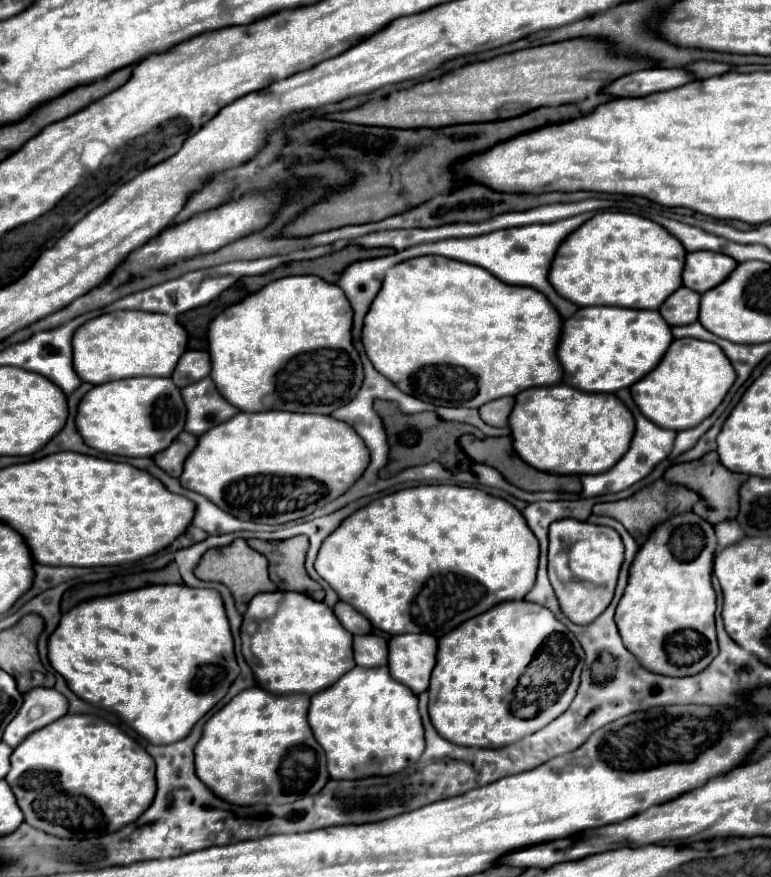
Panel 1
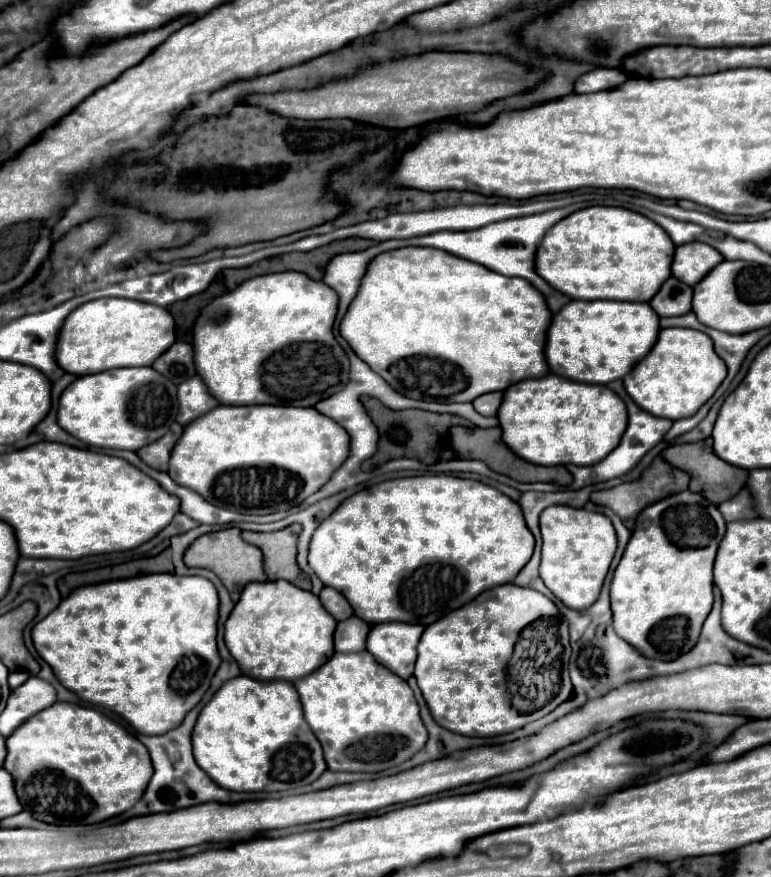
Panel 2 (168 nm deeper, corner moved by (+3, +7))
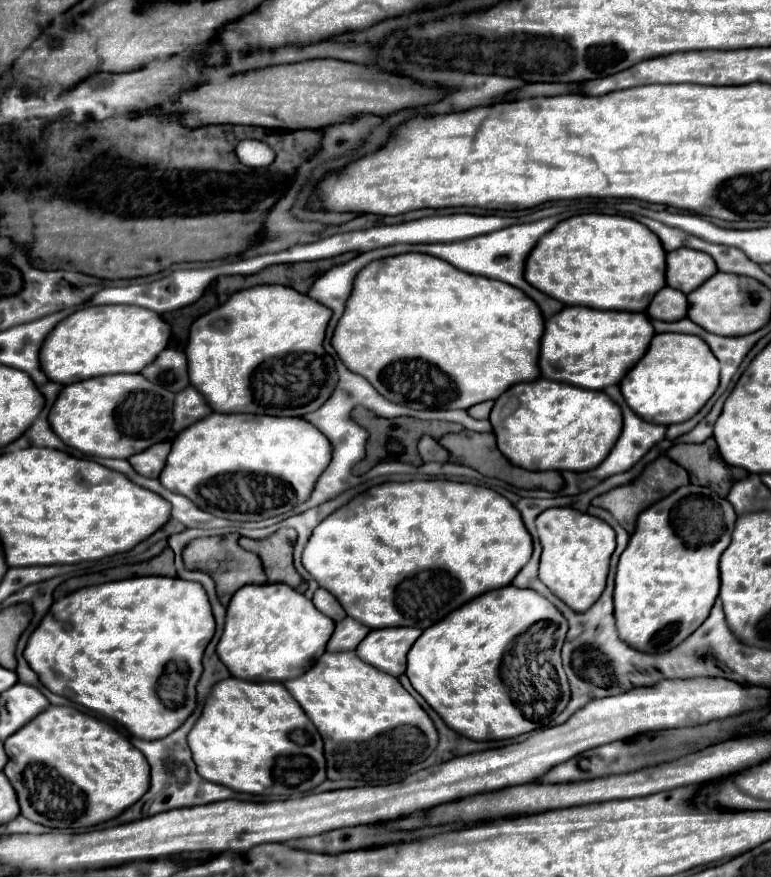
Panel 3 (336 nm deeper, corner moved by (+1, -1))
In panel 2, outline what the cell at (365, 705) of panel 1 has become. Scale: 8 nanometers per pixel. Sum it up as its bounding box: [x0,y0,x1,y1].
[294,651,428,773]

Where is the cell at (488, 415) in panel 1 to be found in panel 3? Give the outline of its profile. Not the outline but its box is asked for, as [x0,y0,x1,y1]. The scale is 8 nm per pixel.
[468,401,494,419]

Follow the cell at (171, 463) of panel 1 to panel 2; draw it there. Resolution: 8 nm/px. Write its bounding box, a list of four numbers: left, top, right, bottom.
[138,431,178,471]

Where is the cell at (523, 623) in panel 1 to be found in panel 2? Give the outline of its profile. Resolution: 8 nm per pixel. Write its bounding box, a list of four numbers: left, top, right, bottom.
[414,583,558,737]

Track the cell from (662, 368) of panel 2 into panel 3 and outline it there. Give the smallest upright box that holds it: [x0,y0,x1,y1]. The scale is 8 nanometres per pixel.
[620,333,720,425]

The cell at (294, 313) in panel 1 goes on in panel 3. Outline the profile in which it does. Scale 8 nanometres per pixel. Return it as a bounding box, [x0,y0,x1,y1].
[186,285,338,417]

